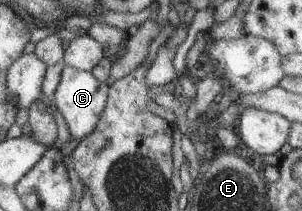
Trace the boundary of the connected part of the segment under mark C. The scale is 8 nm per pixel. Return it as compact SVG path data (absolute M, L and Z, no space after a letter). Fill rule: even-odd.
M63 66L59 82L51 95L57 111L63 116L67 131L75 141L89 135L99 121L99 116L106 104L108 85L97 81L90 71Z

